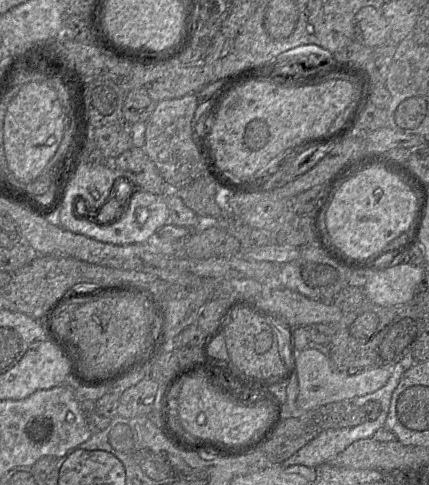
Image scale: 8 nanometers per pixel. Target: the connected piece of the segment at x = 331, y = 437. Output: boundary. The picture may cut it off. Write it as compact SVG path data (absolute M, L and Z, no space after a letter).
M381 413L380 418L376 418L374 421L362 422L353 427L322 431L279 465L304 465L316 468L329 461L334 457L334 453L341 449L344 450L351 443L371 438L378 429L383 427L386 417L387 414Z

